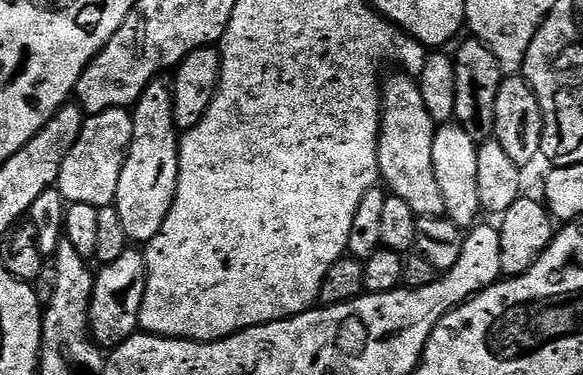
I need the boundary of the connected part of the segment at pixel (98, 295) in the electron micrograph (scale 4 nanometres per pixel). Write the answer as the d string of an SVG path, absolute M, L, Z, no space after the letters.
M129 247L121 255L121 259L113 259L113 263L102 266L95 273L95 286L89 307L89 323L91 338L104 351L117 348L125 343L139 329L141 303L147 290L147 258L138 248Z

